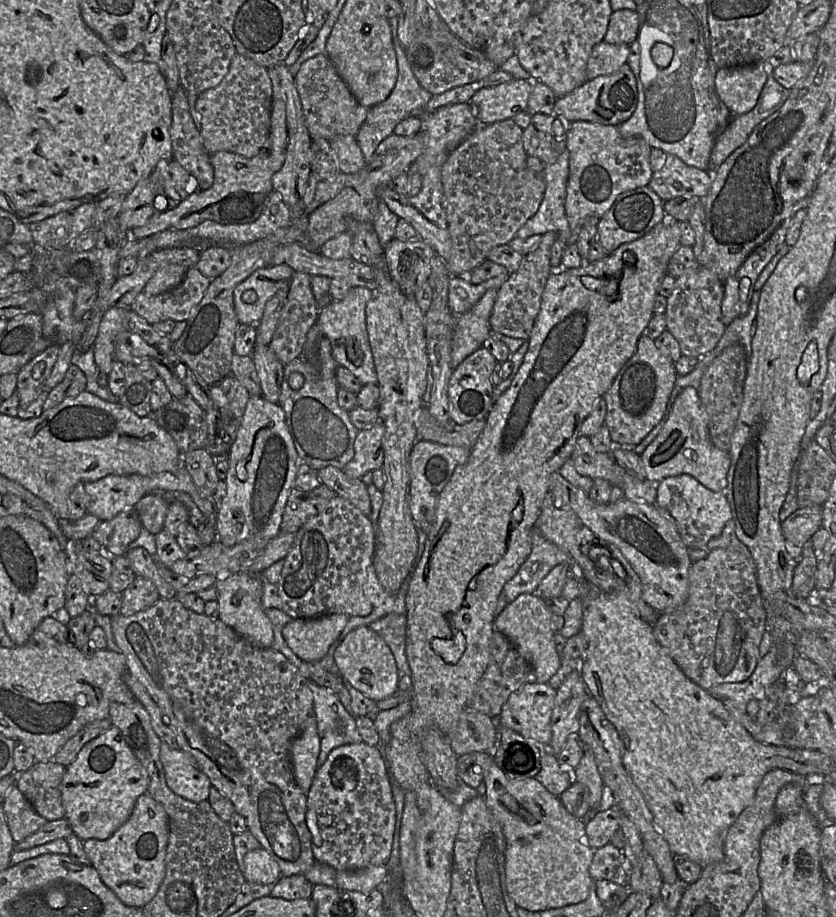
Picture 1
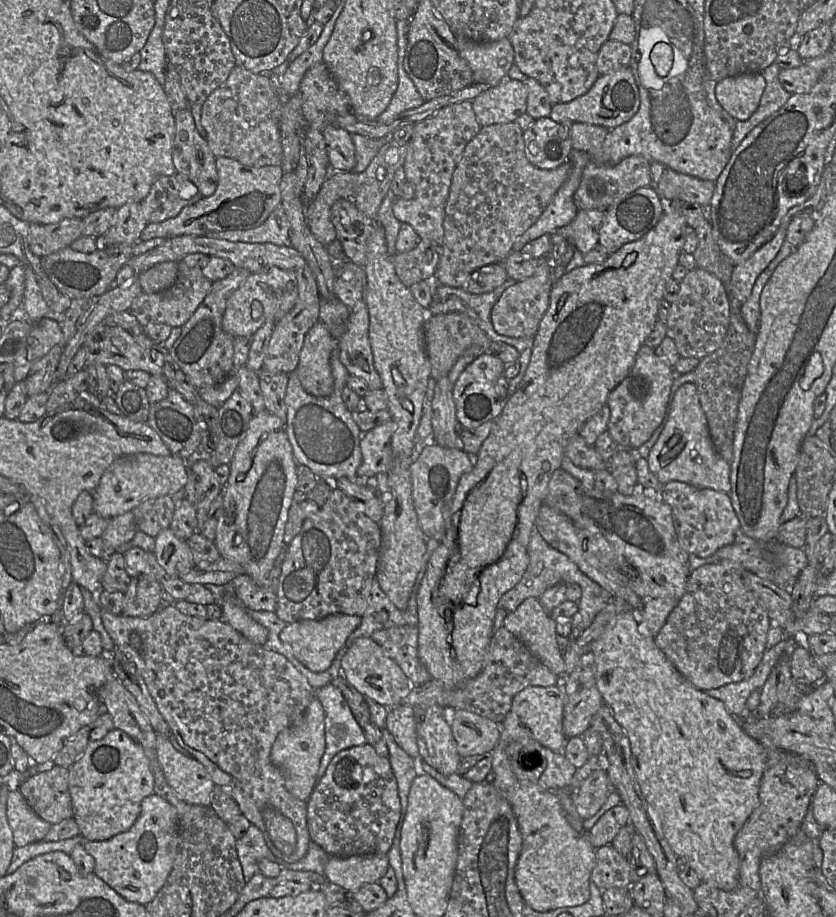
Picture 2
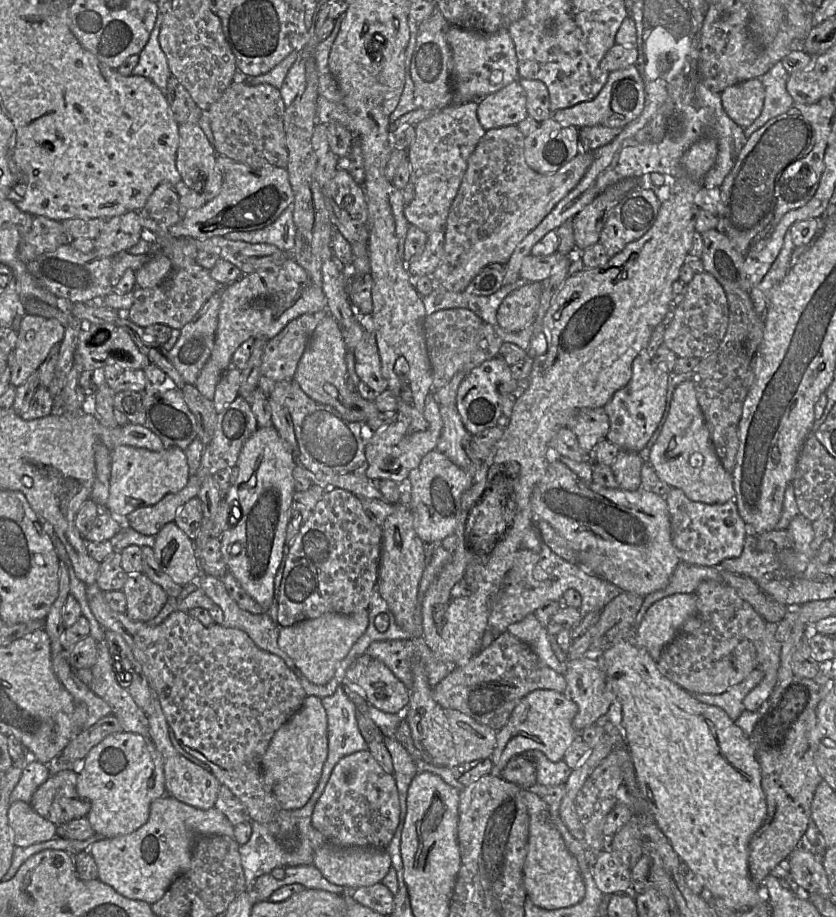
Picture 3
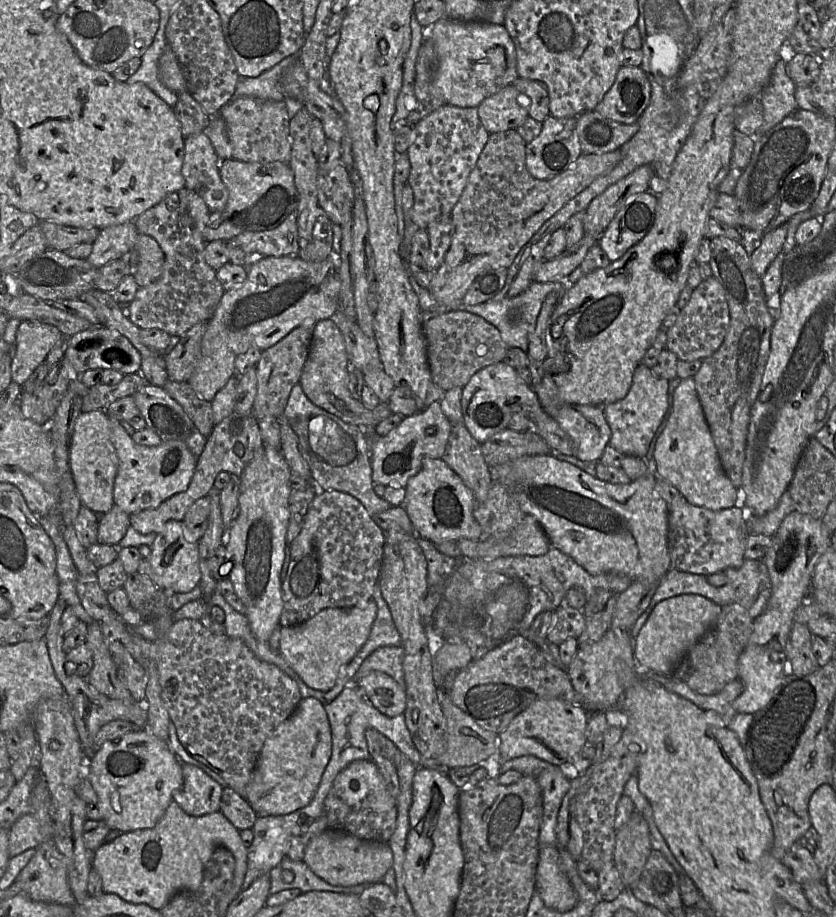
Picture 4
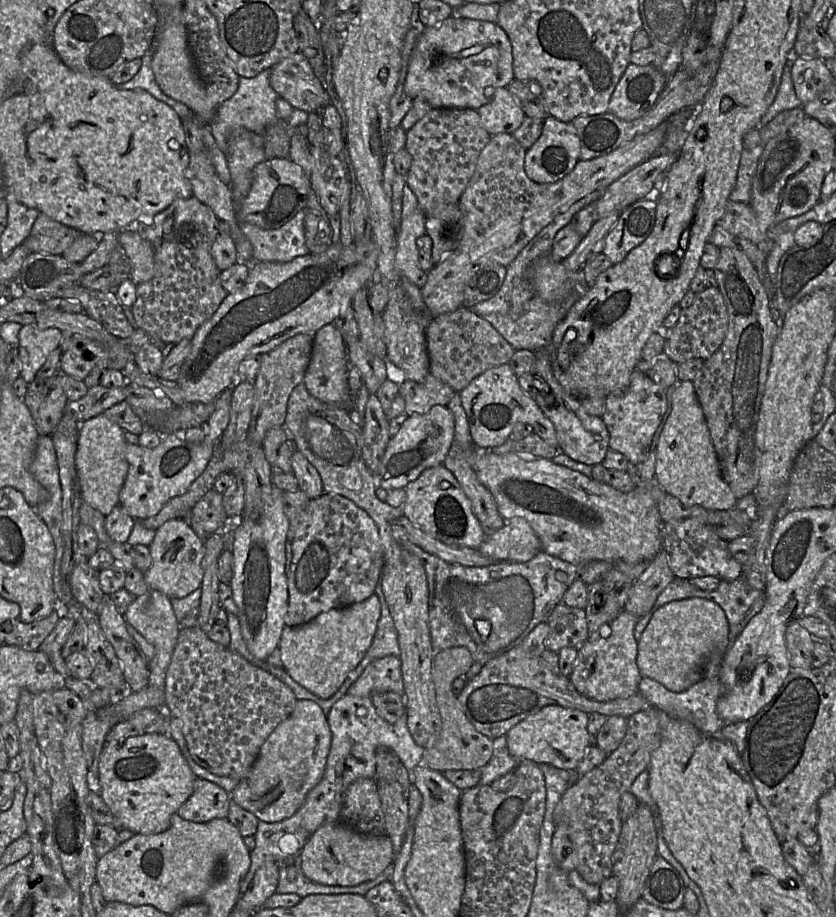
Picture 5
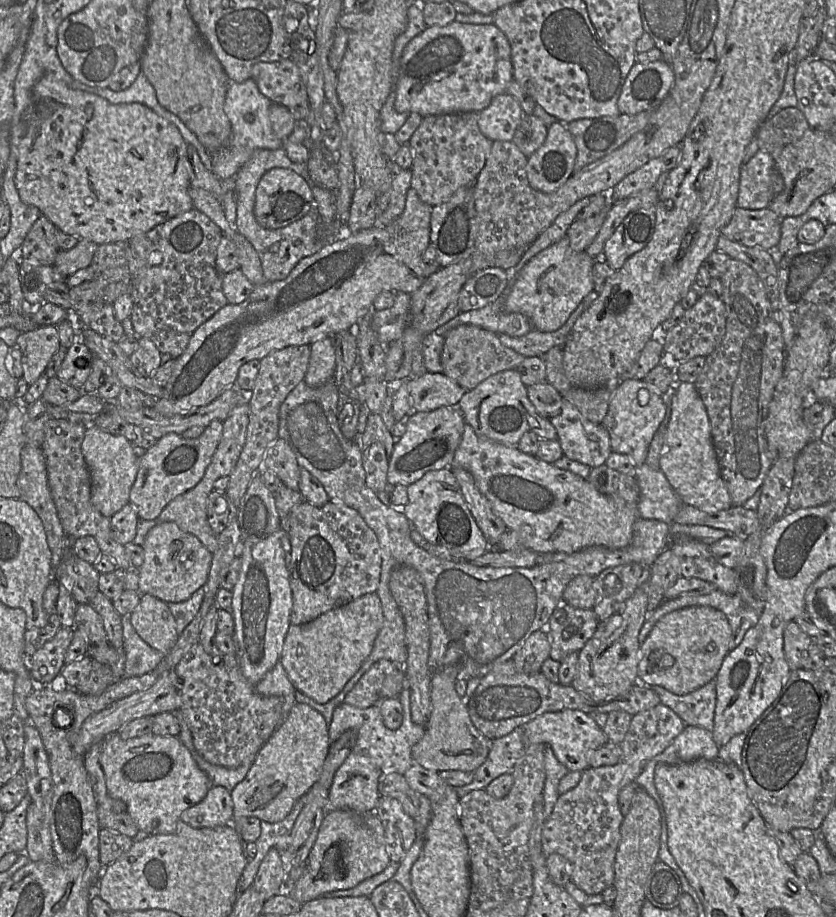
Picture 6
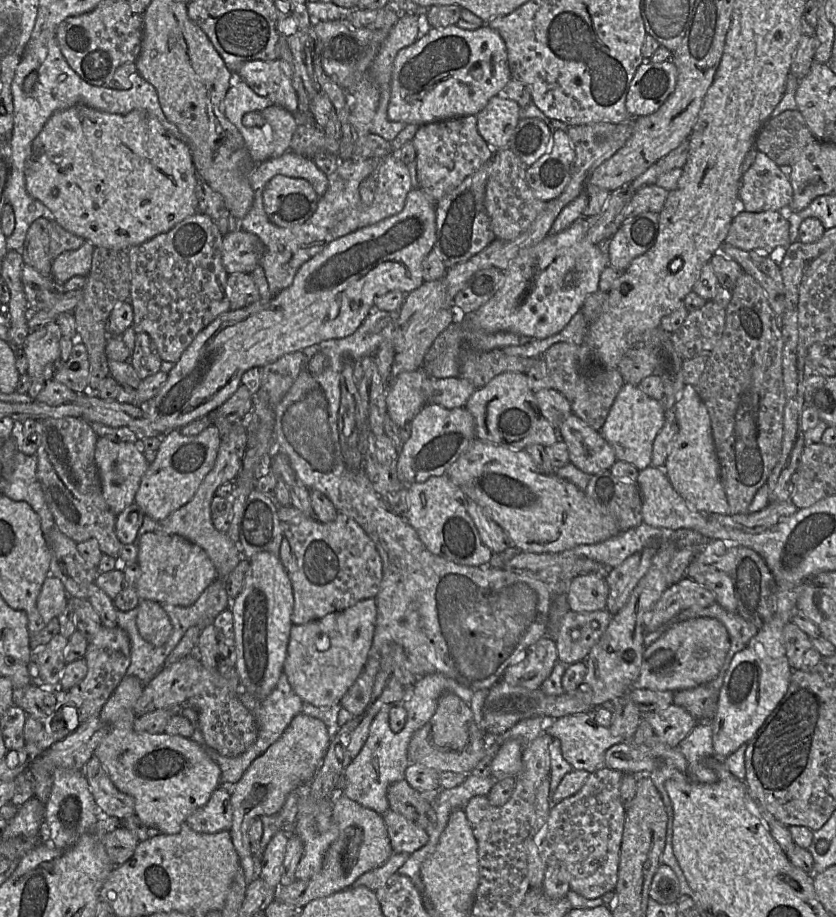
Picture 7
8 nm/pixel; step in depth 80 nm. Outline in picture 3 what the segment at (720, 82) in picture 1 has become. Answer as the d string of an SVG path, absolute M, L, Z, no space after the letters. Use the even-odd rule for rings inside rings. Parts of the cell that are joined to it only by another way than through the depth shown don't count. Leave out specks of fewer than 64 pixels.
M754 78L725 88L720 93L720 98L727 116L745 129L761 114L764 95L762 82Z

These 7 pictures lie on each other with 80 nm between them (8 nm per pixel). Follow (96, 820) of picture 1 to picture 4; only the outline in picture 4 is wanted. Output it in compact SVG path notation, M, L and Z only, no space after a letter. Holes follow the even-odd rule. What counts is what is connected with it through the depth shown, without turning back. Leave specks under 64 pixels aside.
M136 729L101 746L89 759L88 780L97 793L102 821L110 830L126 833L157 825L173 801L173 793L183 785L183 772L181 762L168 741L157 738L147 729Z

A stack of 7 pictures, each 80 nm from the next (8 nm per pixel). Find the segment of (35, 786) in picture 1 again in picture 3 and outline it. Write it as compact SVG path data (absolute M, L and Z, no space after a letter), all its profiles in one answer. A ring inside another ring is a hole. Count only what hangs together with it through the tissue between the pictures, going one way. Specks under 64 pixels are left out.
M64 769L41 784L33 793L30 805L44 819L56 826L73 819L86 817L91 803L76 790L77 774Z

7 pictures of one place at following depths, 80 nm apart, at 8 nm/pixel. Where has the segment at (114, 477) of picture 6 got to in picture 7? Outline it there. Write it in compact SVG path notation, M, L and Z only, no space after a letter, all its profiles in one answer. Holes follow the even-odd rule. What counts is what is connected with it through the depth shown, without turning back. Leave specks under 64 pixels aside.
M99 437L96 442L95 462L100 475L103 497L110 510L118 515L126 507L134 504L141 479L150 463L145 459L137 443L117 443L103 437Z

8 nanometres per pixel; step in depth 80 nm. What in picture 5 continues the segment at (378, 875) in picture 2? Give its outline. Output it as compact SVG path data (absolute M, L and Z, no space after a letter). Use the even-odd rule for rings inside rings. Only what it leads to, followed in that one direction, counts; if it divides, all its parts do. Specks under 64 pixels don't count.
M341 821L321 825L299 854L303 874L315 883L328 886L356 886L373 880L393 861L392 843L386 834L361 834Z

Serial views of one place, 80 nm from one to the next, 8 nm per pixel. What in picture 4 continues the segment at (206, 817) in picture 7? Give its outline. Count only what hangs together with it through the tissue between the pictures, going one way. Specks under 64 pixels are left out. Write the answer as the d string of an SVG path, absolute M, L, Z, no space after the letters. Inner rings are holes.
M181 762L183 785L173 793L173 800L190 816L220 811L223 787L200 768Z

